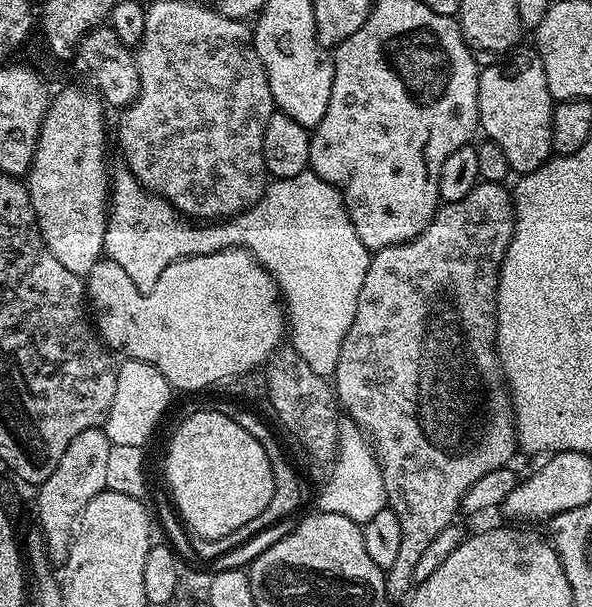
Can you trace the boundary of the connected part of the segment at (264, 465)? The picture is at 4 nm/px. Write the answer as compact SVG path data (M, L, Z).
M219 409L197 411L178 425L165 455L165 479L169 482L167 491L181 522L199 539L222 539L235 533L235 529L247 525L247 521L259 517L259 513L267 509L273 492L271 461L267 453L263 453L263 445Z

